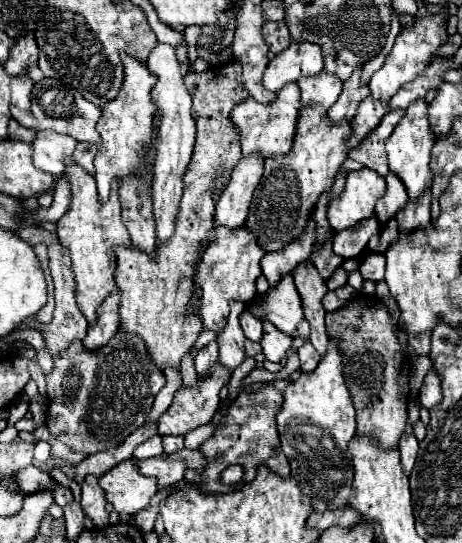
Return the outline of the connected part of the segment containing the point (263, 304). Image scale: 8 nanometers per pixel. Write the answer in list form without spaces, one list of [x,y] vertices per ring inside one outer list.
[[[282,275],[282,281],[278,281],[276,287],[270,287],[264,295],[258,295],[248,303],[248,307],[254,317],[268,319],[288,335],[292,335],[304,319],[302,303],[290,275]]]

